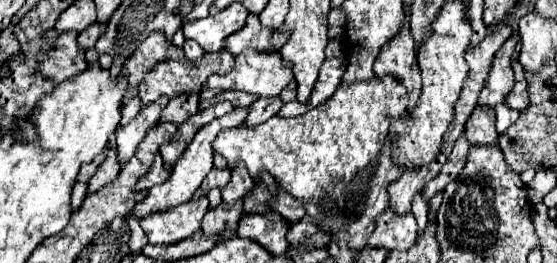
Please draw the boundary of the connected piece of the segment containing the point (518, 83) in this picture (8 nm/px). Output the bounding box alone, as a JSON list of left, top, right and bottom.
[505,61,529,111]

